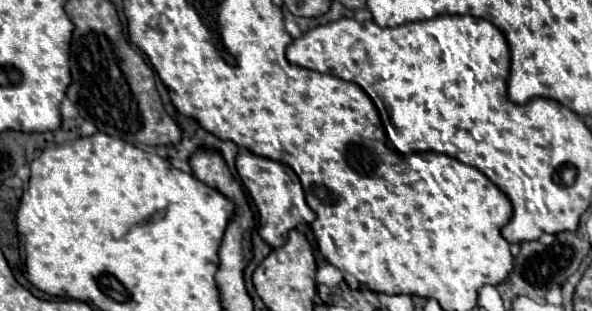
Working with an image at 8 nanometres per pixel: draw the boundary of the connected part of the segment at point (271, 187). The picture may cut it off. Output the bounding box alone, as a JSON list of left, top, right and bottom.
[235,151,315,247]

